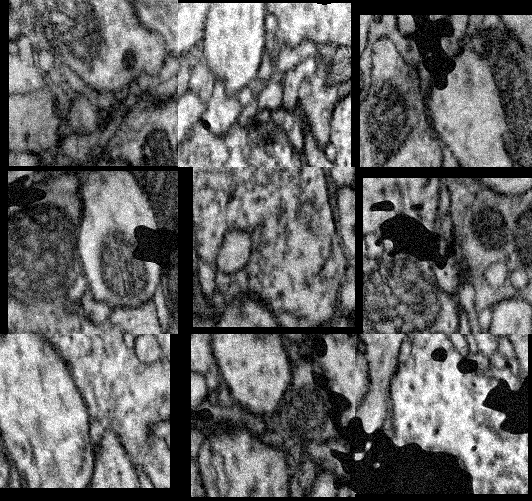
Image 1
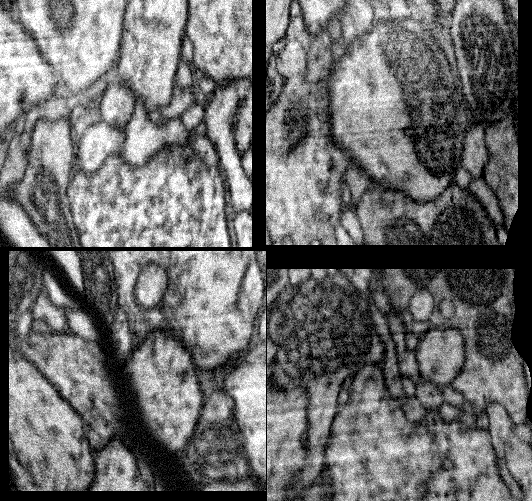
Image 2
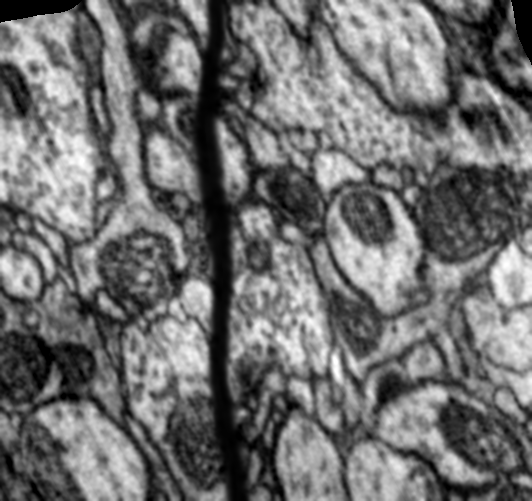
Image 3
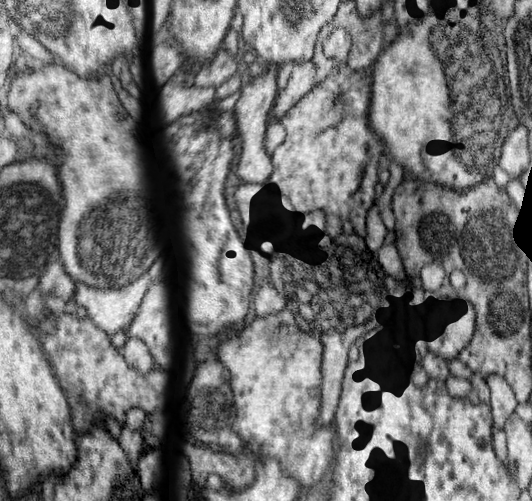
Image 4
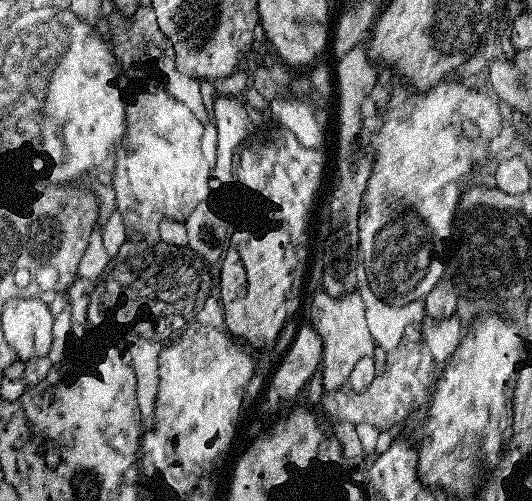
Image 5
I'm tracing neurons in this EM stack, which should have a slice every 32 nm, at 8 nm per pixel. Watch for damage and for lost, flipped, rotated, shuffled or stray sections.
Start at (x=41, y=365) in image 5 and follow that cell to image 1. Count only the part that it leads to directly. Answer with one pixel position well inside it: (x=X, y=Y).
(x=487, y=342)

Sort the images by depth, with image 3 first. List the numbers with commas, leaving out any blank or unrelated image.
3, 1, 2, 4, 5

